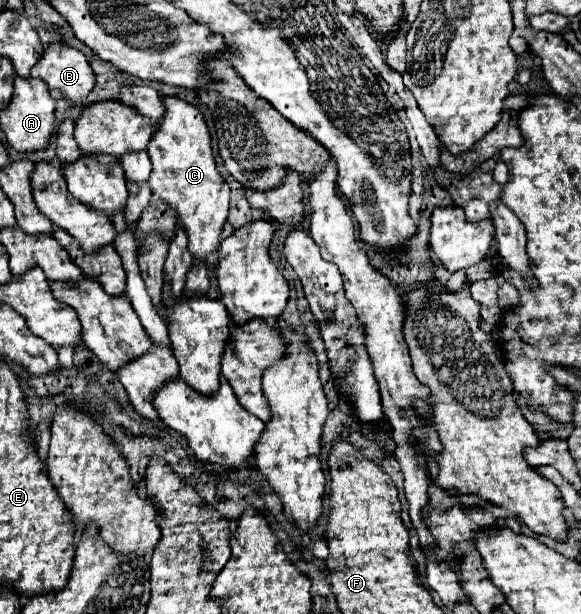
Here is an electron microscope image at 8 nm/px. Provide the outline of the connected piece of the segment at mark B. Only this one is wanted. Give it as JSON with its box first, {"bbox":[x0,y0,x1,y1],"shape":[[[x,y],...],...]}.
{"bbox":[31,44,95,102],"shape":[[[51,44],[45,48],[41,60],[31,68],[31,76],[33,78],[41,78],[47,86],[51,96],[57,98],[65,98],[71,102],[81,102],[89,96],[89,92],[95,86],[95,74],[87,62],[87,58],[83,56],[83,52],[79,52],[77,48],[65,46],[65,44]]]}

